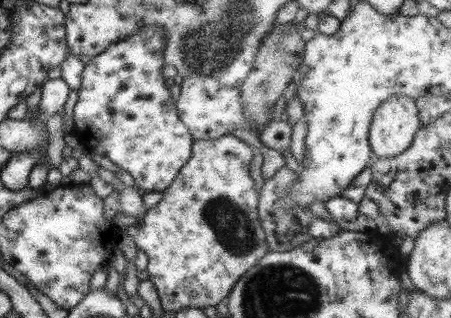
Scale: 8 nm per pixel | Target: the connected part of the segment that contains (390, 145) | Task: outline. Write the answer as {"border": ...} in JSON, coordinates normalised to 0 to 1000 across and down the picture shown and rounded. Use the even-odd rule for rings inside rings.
{"border":[[[902,302],[851,314],[827,352],[816,456],[829,500],[860,500],[896,478],[931,403],[920,318]]]}

